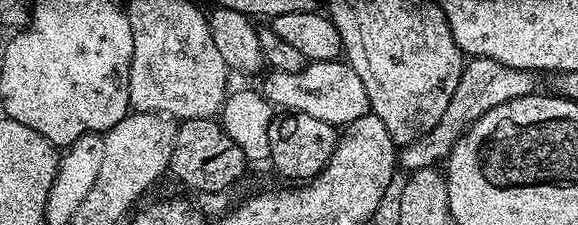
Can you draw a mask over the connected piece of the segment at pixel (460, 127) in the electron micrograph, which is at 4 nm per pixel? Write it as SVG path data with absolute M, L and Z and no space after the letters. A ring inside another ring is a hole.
M470 58L464 64L461 83L457 83L457 91L453 91L453 99L449 99L449 107L445 107L445 115L441 115L434 131L398 150L398 168L407 169L406 172L412 174L446 162L457 139L464 137L467 134L467 128L473 123L477 123L477 119L481 119L481 115L493 111L493 107L501 107L501 103L509 103L518 97L529 97L536 92L535 77L534 72L505 67L493 59Z

